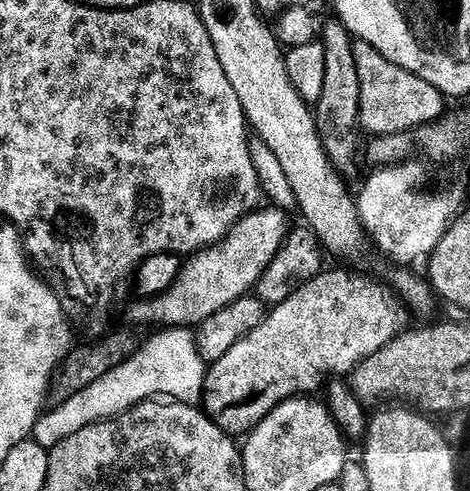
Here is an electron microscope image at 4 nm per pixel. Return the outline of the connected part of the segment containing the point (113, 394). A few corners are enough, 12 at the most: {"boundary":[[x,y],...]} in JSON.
{"boundary":[[170,327],[46,410],[37,444],[158,397],[200,404],[207,364]]}

